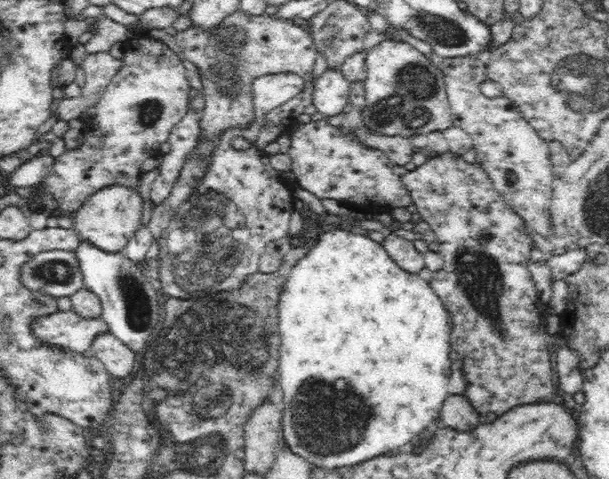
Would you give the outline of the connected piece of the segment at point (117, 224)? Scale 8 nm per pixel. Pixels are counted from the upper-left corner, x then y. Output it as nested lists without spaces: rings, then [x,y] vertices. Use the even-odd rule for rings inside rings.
[[[115,185],[103,188],[91,195],[85,204],[75,213],[72,221],[73,230],[79,233],[84,241],[103,249],[105,253],[123,252],[129,239],[140,229],[144,201],[133,188]]]

